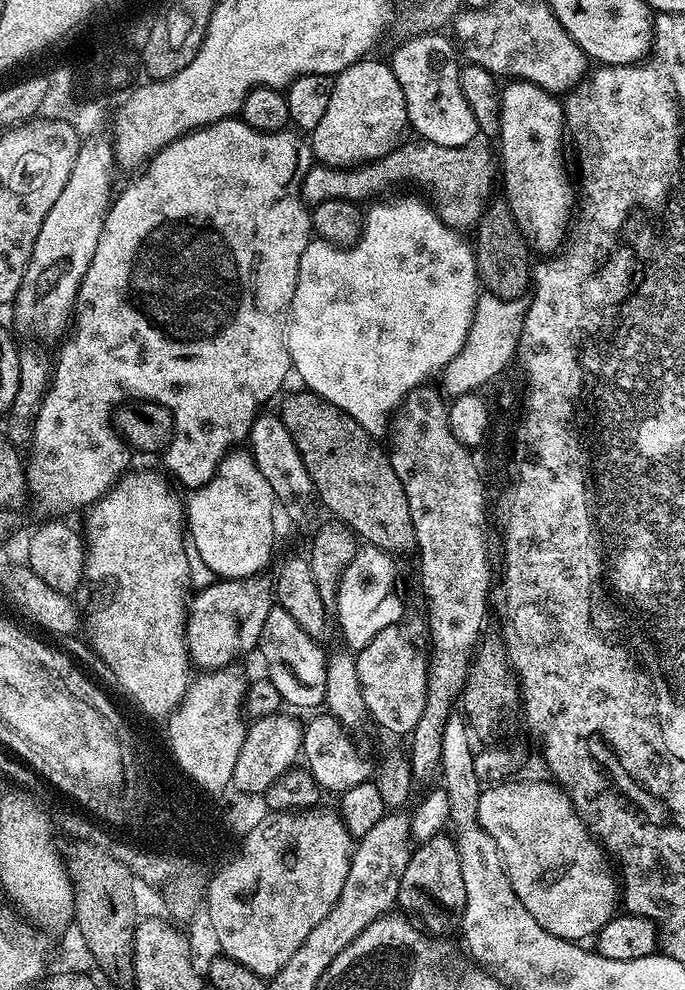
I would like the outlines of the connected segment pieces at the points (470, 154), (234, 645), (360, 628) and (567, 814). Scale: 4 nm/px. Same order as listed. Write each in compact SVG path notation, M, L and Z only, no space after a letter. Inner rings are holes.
M419 138L405 139L382 158L354 168L332 168L328 164L313 163L300 184L300 196L309 206L323 200L348 200L359 205L360 200L375 201L387 188L399 184L413 184L432 195L431 203L438 209L438 217L447 228L475 229L484 209L493 199L492 179L498 176L498 160L487 139L439 144Z
M257 574L237 580L217 579L216 584L193 595L188 610L184 637L188 643L188 659L200 670L220 670L223 664L236 659L260 643L266 614L274 607L274 580L271 575Z
M364 546L340 575L334 616L338 621L339 635L340 632L344 635L349 649L364 648L379 632L401 619L404 604L396 593L396 564L392 560L395 559L381 548Z
M508 778L493 783L481 791L478 822L486 834L494 838L500 856L504 859L504 871L514 886L514 894L518 894L522 906L534 914L534 922L538 922L542 930L573 942L584 942L587 936L588 939L595 937L602 926L606 926L606 922L618 912L618 876L610 863L609 853L559 784L548 778L516 779Z

